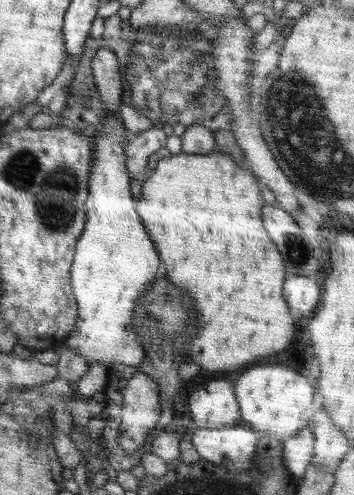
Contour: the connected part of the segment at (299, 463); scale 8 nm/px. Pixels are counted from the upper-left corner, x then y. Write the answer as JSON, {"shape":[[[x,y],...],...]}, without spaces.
{"shape":[[[308,428],[283,441],[283,463],[295,476],[304,476],[314,455],[314,436]]]}

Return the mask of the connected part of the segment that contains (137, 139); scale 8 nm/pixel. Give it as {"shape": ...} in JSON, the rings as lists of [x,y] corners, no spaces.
{"shape":[[[160,126],[136,133],[129,139],[125,146],[124,160],[130,182],[137,179],[143,184],[148,177],[147,173],[145,174],[148,158],[157,150],[166,147],[166,139],[167,136]]]}

